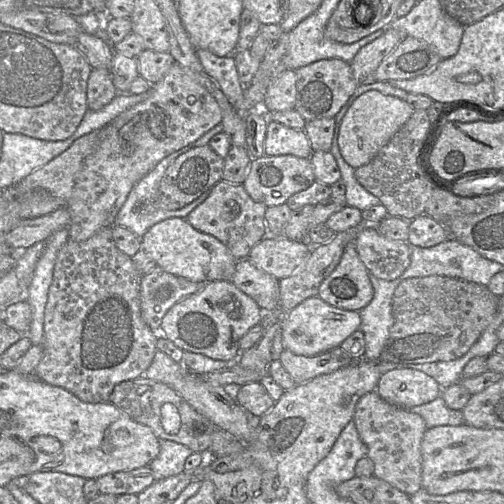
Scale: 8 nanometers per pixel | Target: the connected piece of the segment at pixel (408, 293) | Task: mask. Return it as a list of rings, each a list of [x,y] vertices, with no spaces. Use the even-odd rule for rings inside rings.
[[[425,276],[425,277],[413,277],[403,280],[395,289],[392,299],[392,314],[393,325],[390,329],[388,339],[384,345],[384,348],[379,356],[377,362],[391,362],[397,364],[410,363],[410,364],[423,364],[439,361],[452,361],[465,355],[474,343],[479,339],[482,332],[492,321],[494,315],[498,310],[499,296],[493,294],[488,286],[475,282],[469,282],[461,279],[450,278],[446,276]]]

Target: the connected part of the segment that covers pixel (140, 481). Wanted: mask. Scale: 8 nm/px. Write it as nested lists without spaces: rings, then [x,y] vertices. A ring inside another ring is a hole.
[[[149,466],[106,474],[97,479],[100,494],[136,494],[148,488],[155,481]]]

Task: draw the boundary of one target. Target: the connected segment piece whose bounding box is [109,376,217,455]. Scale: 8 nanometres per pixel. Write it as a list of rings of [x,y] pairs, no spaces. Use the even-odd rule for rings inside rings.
[[[144,376],[126,380],[114,387],[109,401],[136,422],[150,427],[158,439],[181,443],[193,452],[203,452],[207,455],[212,434],[217,426],[198,413],[168,385]]]

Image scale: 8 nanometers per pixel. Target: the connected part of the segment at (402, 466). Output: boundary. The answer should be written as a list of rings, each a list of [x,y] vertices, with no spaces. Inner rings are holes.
[[[372,391],[356,403],[353,421],[359,437],[368,448],[367,456],[374,463],[375,477],[386,481],[408,496],[422,489],[421,442],[427,428],[420,415],[390,404],[376,391]]]

